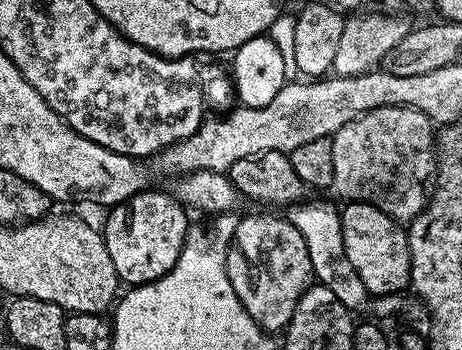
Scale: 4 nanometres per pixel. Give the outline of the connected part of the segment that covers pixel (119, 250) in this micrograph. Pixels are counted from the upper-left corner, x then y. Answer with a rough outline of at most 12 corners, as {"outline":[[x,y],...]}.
{"outline":[[143,189],[106,211],[120,283],[168,274],[183,247],[177,197]]}

